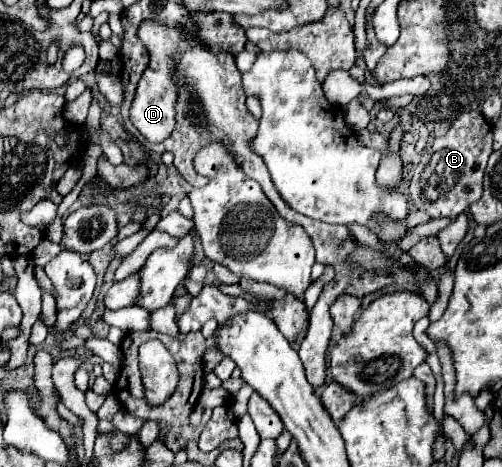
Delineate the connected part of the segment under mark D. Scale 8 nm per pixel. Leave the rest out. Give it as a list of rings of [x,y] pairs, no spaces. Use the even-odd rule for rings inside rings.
[[[144,21],[138,29],[138,37],[150,51],[150,65],[148,65],[148,73],[142,73],[134,101],[130,105],[130,121],[148,141],[160,143],[174,129],[174,101],[176,101],[174,73],[176,73],[176,69],[174,69],[172,55],[176,53],[180,33],[176,29],[158,25],[156,21]]]

